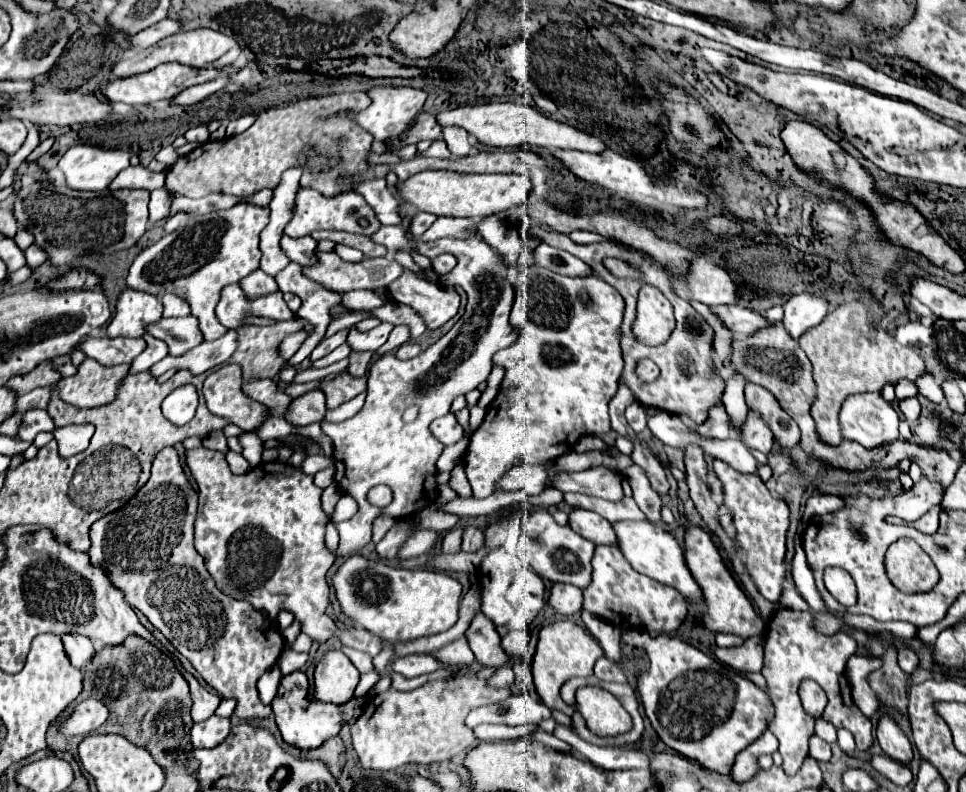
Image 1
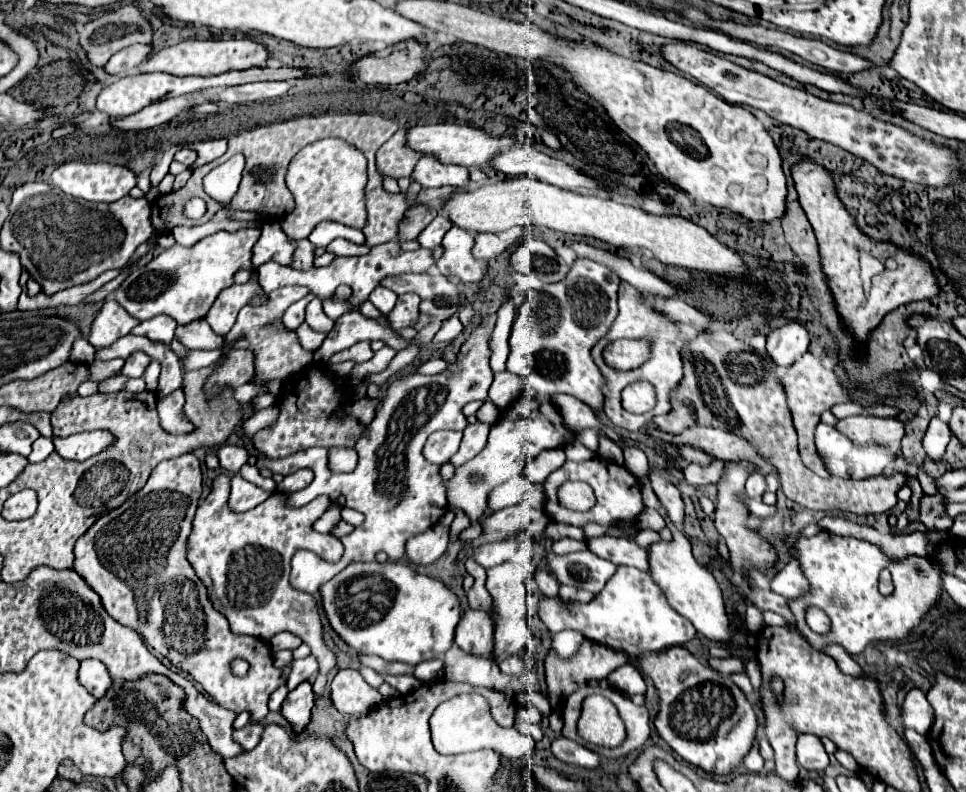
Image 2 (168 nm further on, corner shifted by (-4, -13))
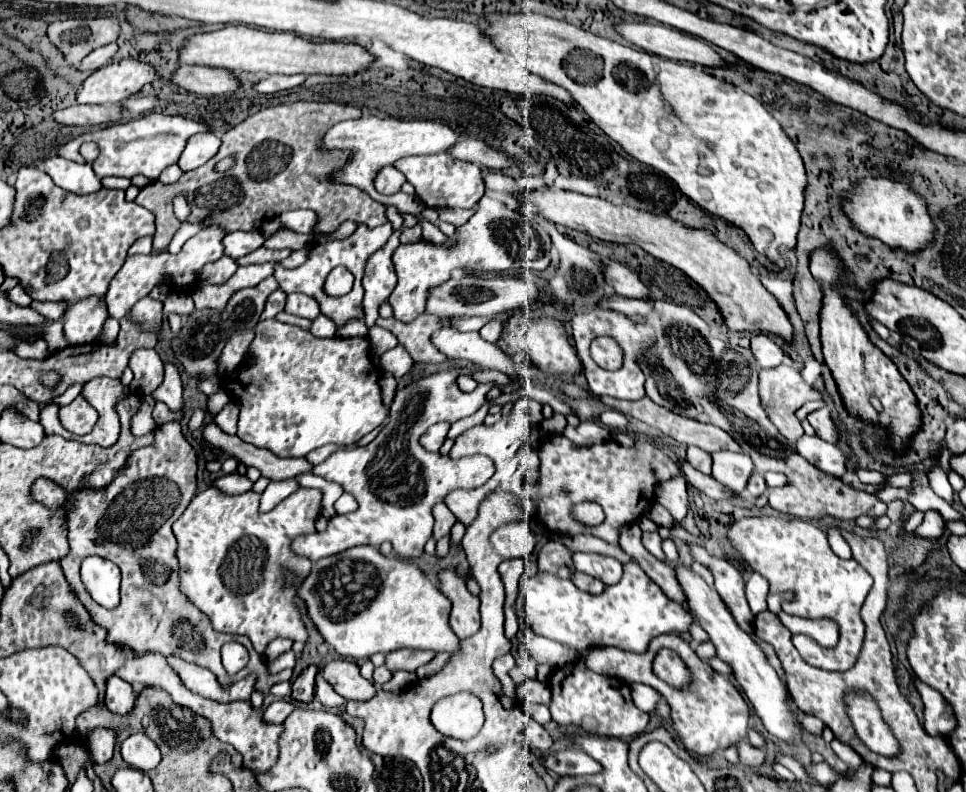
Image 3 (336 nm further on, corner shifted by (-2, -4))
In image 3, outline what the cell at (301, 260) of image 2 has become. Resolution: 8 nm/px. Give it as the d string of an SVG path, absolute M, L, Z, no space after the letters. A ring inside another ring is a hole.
M262 247L262 249L256 249L254 253L246 255L246 257L240 257L238 259L238 265L248 265L248 263L280 263L282 259L286 259L292 251L288 249L272 250Z

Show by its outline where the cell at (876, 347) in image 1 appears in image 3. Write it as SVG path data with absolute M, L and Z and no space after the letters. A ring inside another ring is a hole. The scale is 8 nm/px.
M788 359L786 363L782 363L782 365L774 367L774 369L762 369L760 371L760 397L762 397L762 403L766 405L766 411L770 413L770 419L774 421L774 425L782 431L782 435L790 443L796 443L804 435L804 429L800 425L800 419L796 417L796 411L806 401L822 399L822 391L818 391L816 387L808 385L802 379L802 375L800 375L800 367L792 359Z

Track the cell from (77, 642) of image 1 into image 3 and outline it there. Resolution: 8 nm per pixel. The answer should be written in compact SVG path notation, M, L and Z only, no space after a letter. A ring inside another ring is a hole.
M112 675L106 679L106 693L104 693L104 703L110 707L114 713L128 713L134 707L134 689L130 683L122 681L120 677Z

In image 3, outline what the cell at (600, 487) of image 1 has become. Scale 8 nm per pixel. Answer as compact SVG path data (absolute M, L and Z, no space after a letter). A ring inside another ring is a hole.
M550 435L540 447L540 479L534 487L532 501L540 521L554 533L588 533L612 545L618 543L618 525L630 523L646 513L654 499L654 485L666 477L680 475L680 469L664 453L664 449L636 439L634 449L622 447L616 441L606 441L592 447L576 447L564 435ZM562 487L566 499L562 499ZM592 501L602 505L606 521L602 525L586 525L576 521L574 505Z

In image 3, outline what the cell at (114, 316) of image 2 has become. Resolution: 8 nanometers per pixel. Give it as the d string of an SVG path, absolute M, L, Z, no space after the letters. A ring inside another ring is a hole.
M88 297L74 303L62 317L66 339L70 345L92 343L102 333L108 317L108 309L100 297Z

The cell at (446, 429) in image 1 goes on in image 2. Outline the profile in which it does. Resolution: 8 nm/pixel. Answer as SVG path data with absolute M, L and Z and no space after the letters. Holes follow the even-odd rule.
M448 430L434 432L424 444L424 456L432 464L444 464L456 454L460 442L462 442L462 432L448 432Z

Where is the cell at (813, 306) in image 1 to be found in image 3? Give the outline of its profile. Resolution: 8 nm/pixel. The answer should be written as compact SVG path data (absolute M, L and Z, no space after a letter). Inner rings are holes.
M754 333L750 337L750 341L752 341L750 349L760 367L778 367L784 361L784 357L786 357L784 349L770 335Z

